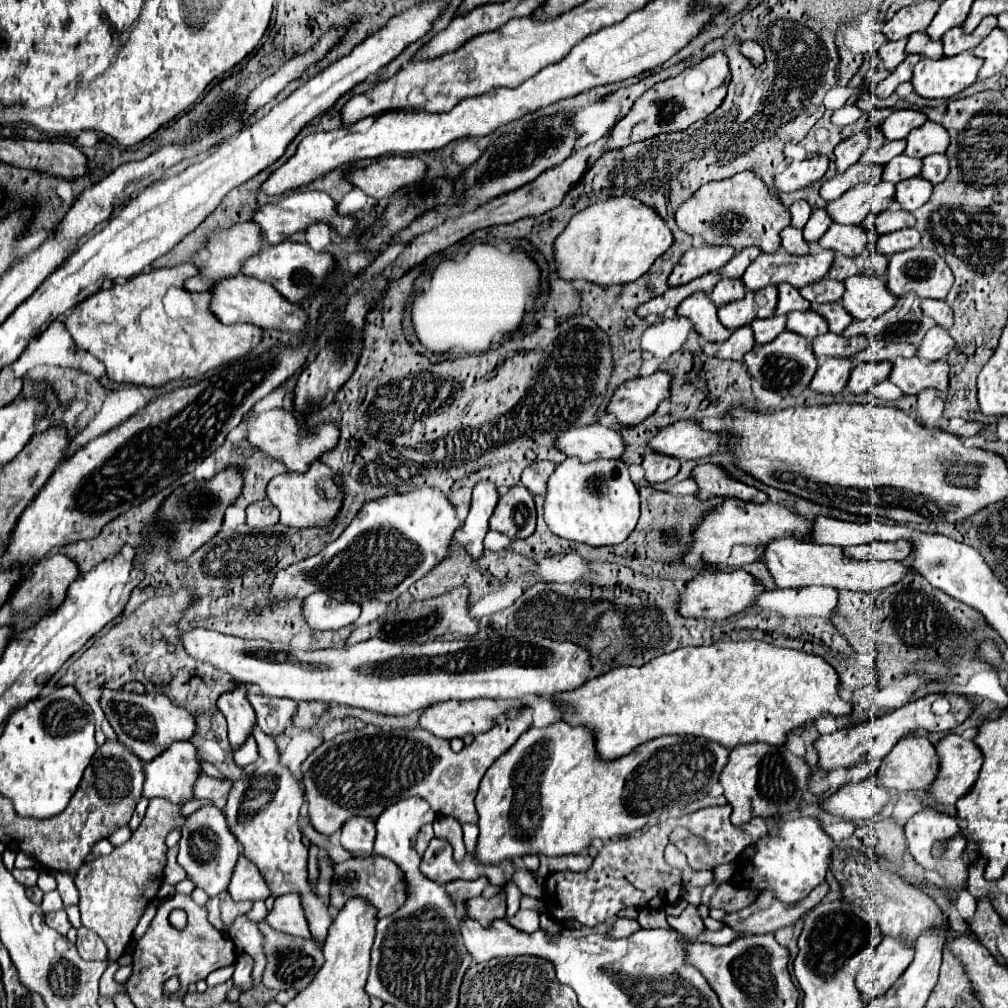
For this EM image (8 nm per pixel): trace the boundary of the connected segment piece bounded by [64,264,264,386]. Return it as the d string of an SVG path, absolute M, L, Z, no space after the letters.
M192 264L174 268L154 268L128 278L124 284L102 288L76 304L64 324L80 350L94 354L104 362L106 374L114 382L134 386L164 386L178 378L198 378L208 370L226 366L248 356L248 350L262 342L264 330L254 324L222 324L212 312L212 292L194 294L196 314L192 318L170 318L164 312L162 298L170 286L198 274Z

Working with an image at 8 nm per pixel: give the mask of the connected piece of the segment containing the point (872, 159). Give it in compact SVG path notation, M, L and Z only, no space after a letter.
M888 140L884 146L880 146L878 150L872 150L872 148L868 148L864 154L862 154L862 158L860 158L860 162L866 162L866 164L888 164L898 152L904 152L904 148L906 148L906 140Z

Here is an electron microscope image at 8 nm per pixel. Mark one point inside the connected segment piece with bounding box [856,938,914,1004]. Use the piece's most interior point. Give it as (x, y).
(892, 957)

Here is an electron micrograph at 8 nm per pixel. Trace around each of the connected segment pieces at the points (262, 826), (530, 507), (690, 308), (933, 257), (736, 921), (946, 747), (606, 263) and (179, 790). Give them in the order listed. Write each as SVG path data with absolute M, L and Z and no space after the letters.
M254 724L252 736L258 742L258 754L262 762L248 778L234 782L234 788L230 790L224 808L228 828L230 832L234 832L236 840L244 846L244 856L258 866L274 898L282 896L284 892L300 894L302 908L310 924L310 932L316 936L318 944L324 944L330 926L330 916L328 908L318 900L308 880L308 848L302 844L302 834L298 830L298 812L304 802L302 800L304 792L300 788L300 782L292 776L292 772L280 764L272 736L264 734L258 728L258 724Z
M512 486L506 496L500 498L490 528L506 534L510 540L522 540L532 536L536 528L534 494L524 486Z
M694 292L692 296L688 296L676 308L676 312L680 316L686 316L686 318L694 320L696 332L702 338L710 340L710 342L728 340L728 336L732 334L732 330L728 330L726 326L720 324L720 320L718 320L718 308L712 302L710 294L706 294L706 292Z
M918 246L918 248L910 248L906 252L898 252L890 258L886 284L888 284L890 292L894 292L896 296L902 296L902 294L914 290L922 300L924 298L944 298L954 284L954 274L950 272L950 266L946 264L946 260L942 256L938 256L936 250Z
M822 882L804 900L800 900L796 904L784 904L782 900L778 900L774 896L774 892L762 892L752 906L748 906L740 912L728 914L724 918L724 924L738 930L740 936L768 934L782 926L794 924L798 918L802 918L806 912L810 912L828 894L828 890L830 890L828 882Z
M948 734L942 740L938 740L936 754L940 756L940 770L938 770L938 776L934 778L934 782L926 788L926 796L930 800L934 800L936 804L954 806L956 800L962 794L966 794L972 788L972 784L976 782L980 766L982 766L982 752L976 744L972 744L972 740L966 740L958 734Z
M610 196L574 214L568 226L564 228L564 232L556 238L554 252L556 252L556 264L558 264L560 278L564 280L586 278L590 282L606 286L606 284L624 284L624 282L632 282L640 278L642 274L648 272L654 260L660 258L672 246L672 242L674 242L672 230L666 226L662 216L654 208L650 208L648 204L644 204L642 200L634 196Z
M174 742L160 756L144 762L144 796L162 796L170 802L188 802L200 772L196 748L190 742Z

